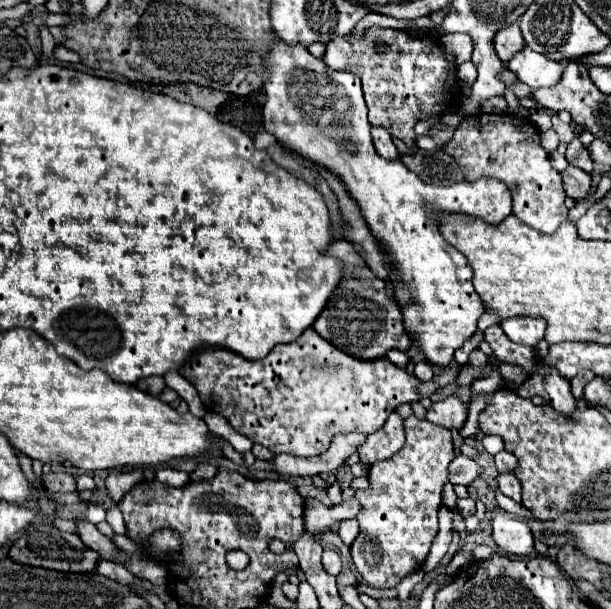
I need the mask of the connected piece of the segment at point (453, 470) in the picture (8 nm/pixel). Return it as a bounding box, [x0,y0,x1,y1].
[449,455,485,485]

